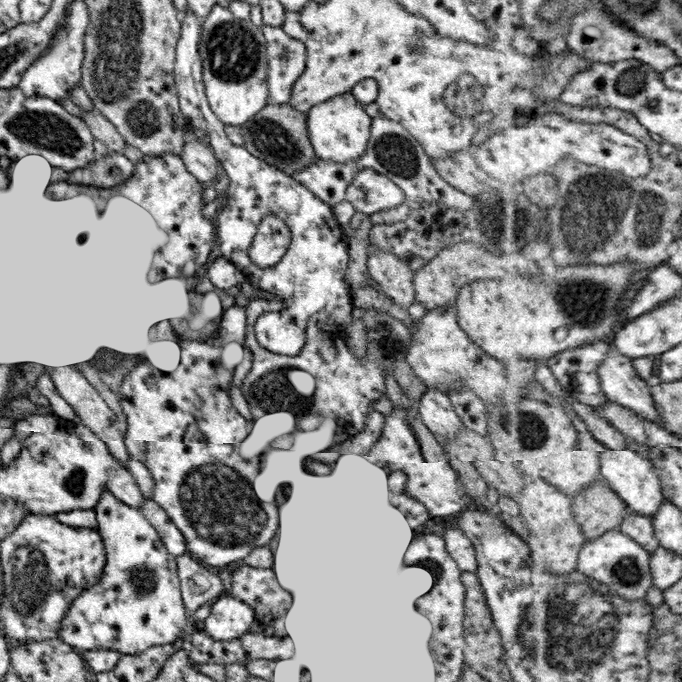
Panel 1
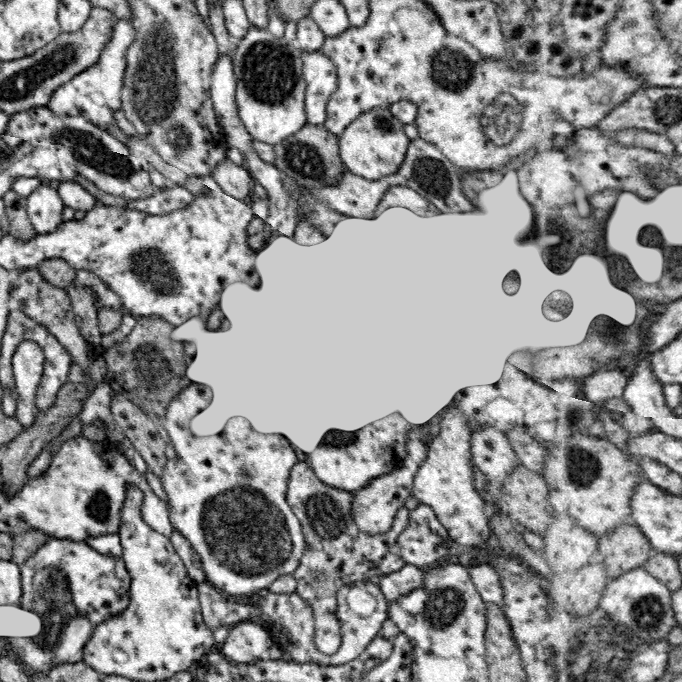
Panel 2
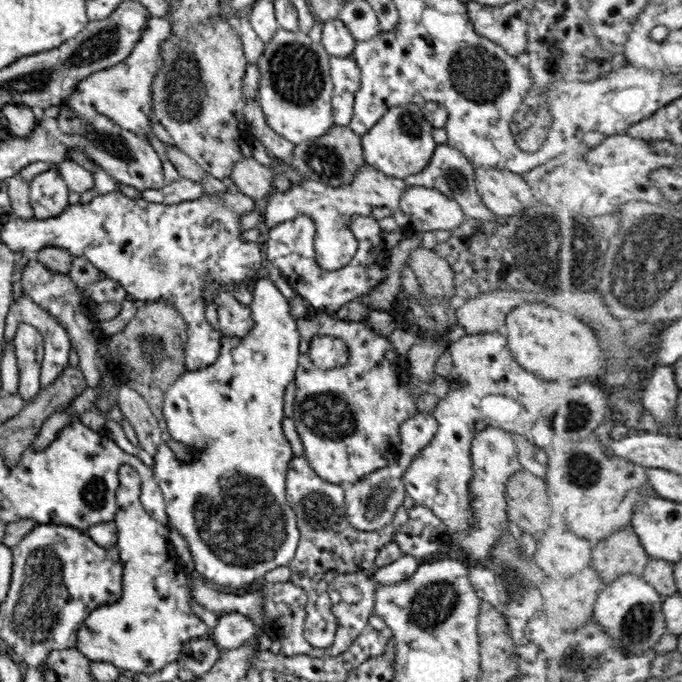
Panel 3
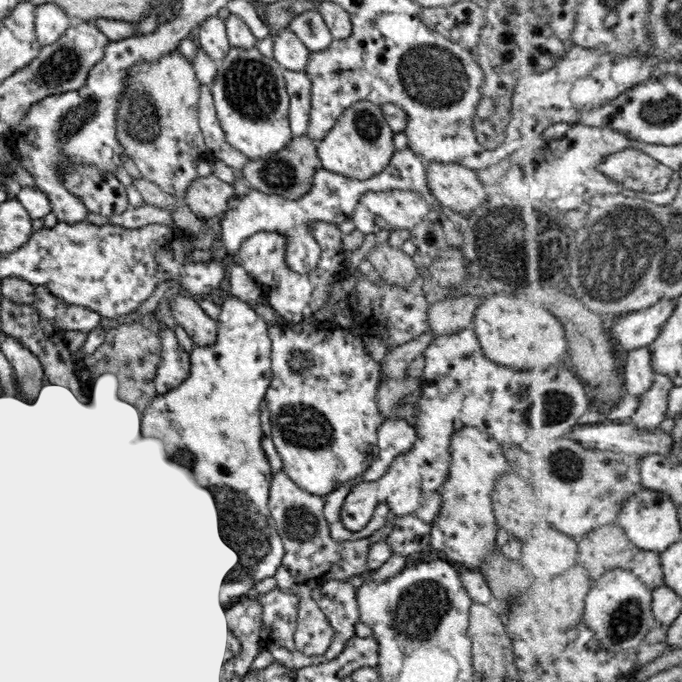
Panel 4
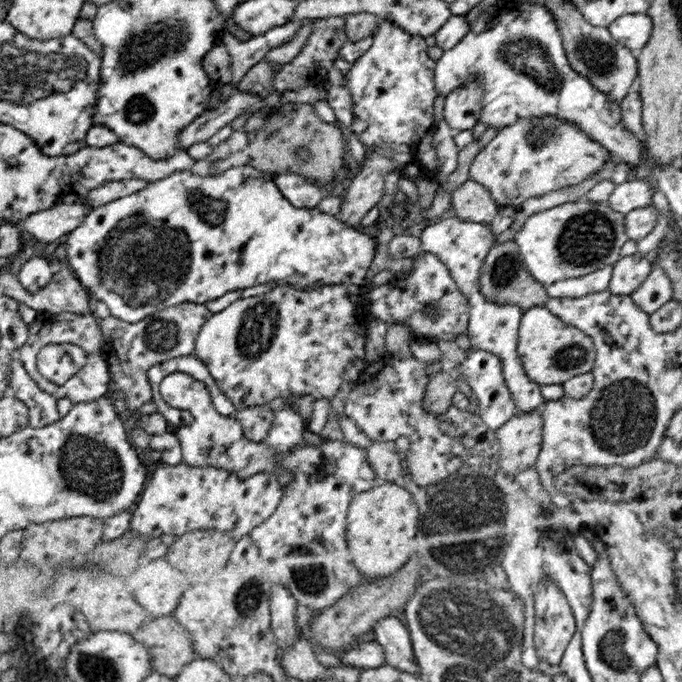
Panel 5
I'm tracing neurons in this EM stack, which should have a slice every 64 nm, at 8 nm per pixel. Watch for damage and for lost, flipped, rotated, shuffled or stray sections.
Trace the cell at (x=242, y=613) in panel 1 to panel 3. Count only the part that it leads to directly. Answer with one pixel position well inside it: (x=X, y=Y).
(x=231, y=631)

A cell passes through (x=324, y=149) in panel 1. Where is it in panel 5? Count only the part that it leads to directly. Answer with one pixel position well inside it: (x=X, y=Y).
(x=550, y=350)

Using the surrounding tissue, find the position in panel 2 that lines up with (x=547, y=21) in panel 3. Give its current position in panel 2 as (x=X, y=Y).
(x=518, y=14)

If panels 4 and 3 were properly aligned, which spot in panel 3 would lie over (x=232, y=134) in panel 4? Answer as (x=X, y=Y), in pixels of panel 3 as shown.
(x=274, y=120)

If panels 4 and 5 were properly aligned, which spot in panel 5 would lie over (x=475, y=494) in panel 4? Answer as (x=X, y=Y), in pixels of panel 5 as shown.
(x=213, y=508)

